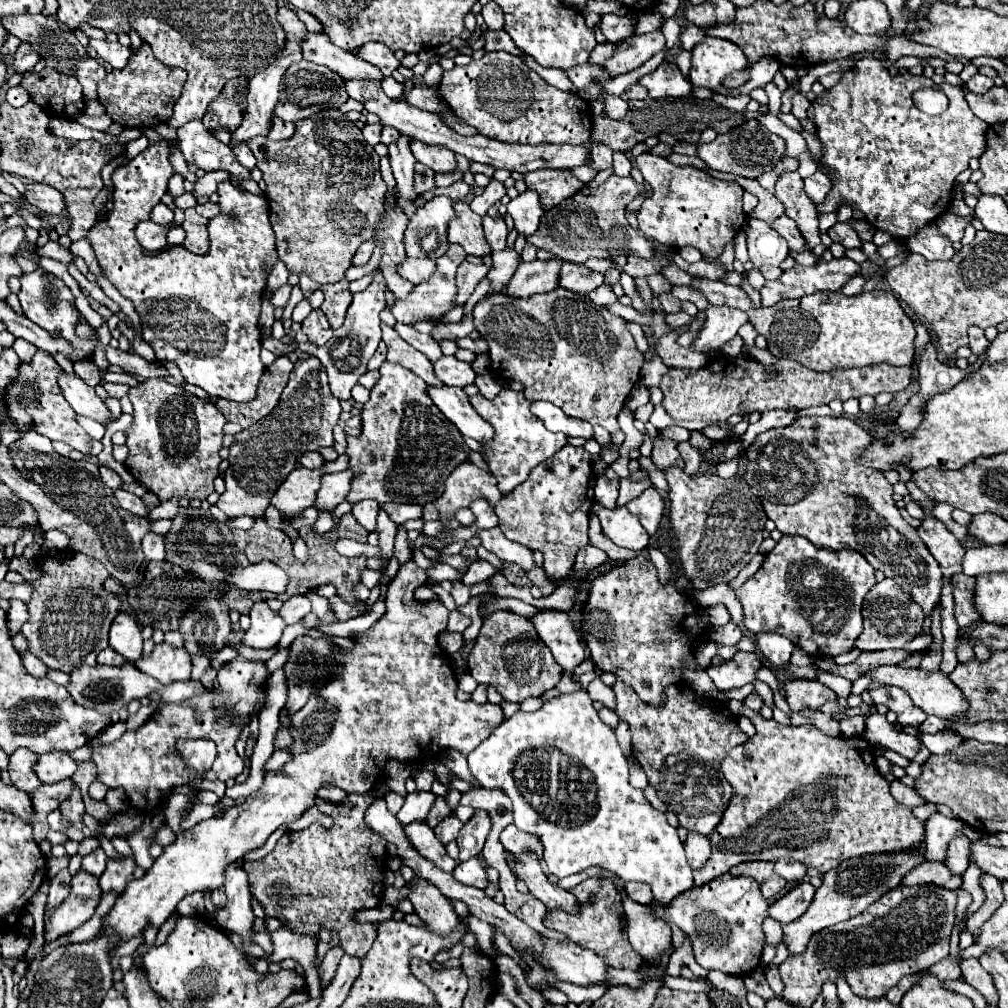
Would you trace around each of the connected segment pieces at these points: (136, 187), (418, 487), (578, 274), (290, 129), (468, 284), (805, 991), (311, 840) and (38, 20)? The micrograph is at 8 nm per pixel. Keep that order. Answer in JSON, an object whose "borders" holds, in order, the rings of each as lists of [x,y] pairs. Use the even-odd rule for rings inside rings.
{"borders":[[[[167,140],[153,144],[127,166],[113,172],[113,210],[107,214],[107,220],[95,222],[87,238],[109,282],[121,296],[129,298],[139,312],[143,338],[153,346],[157,358],[161,362],[173,360],[189,384],[203,388],[213,398],[251,402],[265,370],[259,360],[259,312],[267,282],[263,260],[277,260],[267,198],[225,180],[219,186],[219,206],[223,214],[209,220],[209,254],[197,256],[181,246],[173,246],[159,256],[145,256],[139,242],[135,242],[135,226],[149,218],[159,196],[167,192],[167,180],[173,176],[169,164],[171,146],[177,146],[177,142]],[[227,214],[237,214],[237,218],[233,220]],[[199,308],[219,322],[199,318]]],[[[383,362],[379,368],[381,378],[371,390],[371,398],[363,404],[361,412],[361,434],[347,436],[347,450],[349,456],[349,470],[353,472],[351,490],[347,494],[347,502],[355,504],[361,500],[377,500],[379,504],[385,502],[403,502],[403,504],[427,504],[435,502],[443,494],[443,486],[451,470],[459,466],[459,462],[467,460],[469,448],[463,442],[463,436],[455,428],[455,424],[447,422],[439,408],[427,398],[427,384],[415,376],[411,370],[403,368],[401,364]]],[[[563,262],[561,274],[559,274],[559,286],[563,286],[565,290],[577,292],[577,294],[589,294],[601,284],[603,284],[603,274],[591,272],[581,264]]],[[[273,118],[273,124],[271,124],[271,132],[267,138],[271,140],[285,140],[285,138],[291,138],[295,132],[295,124],[291,122],[283,122],[281,118]]],[[[463,262],[457,270],[457,288],[459,288],[459,294],[457,294],[457,306],[465,304],[469,300],[469,296],[473,294],[473,290],[477,288],[477,284],[487,276],[487,270],[489,266],[487,264],[469,264],[469,262]]],[[[899,884],[853,920],[835,924],[813,936],[805,956],[787,958],[779,966],[785,984],[785,1002],[811,1006],[823,982],[835,982],[839,976],[847,978],[857,996],[881,998],[889,988],[897,986],[903,976],[923,972],[949,954],[949,936],[957,916],[955,906],[957,894],[947,888],[933,884]]],[[[347,794],[347,798],[339,804],[331,804],[325,800],[317,800],[317,808],[333,818],[331,828],[325,828],[321,822],[311,824],[305,830],[299,832],[285,832],[275,850],[267,854],[261,862],[251,862],[245,860],[245,870],[249,874],[249,884],[251,884],[251,894],[253,898],[263,906],[265,914],[271,918],[277,918],[283,922],[285,928],[301,934],[313,934],[319,938],[319,930],[327,932],[337,932],[339,934],[339,946],[345,950],[349,956],[359,956],[363,958],[371,944],[377,938],[377,928],[367,922],[361,924],[355,920],[355,914],[359,910],[375,908],[379,904],[379,880],[383,888],[383,876],[381,870],[385,868],[385,840],[379,838],[363,820],[367,806],[375,800],[375,796],[369,794]]],[[[37,14],[31,18],[3,16],[1,22],[9,34],[17,36],[21,42],[31,44],[31,48],[41,56],[41,60],[45,60],[45,64],[51,64],[51,68],[55,68],[61,74],[71,74],[71,76],[79,78],[87,100],[97,100],[97,84],[99,84],[99,80],[103,80],[107,76],[107,72],[101,64],[97,64],[95,58],[91,58],[85,52],[85,48],[75,38],[73,30],[63,26],[55,16],[43,16],[43,14]]]]}

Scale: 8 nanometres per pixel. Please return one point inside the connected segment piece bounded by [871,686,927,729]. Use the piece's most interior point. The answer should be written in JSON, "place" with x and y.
{"place":[908,714]}

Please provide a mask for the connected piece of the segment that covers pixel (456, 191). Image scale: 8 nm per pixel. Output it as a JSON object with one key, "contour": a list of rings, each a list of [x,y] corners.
{"contour":[[[459,180],[459,182],[455,182],[453,186],[449,186],[449,188],[435,188],[435,190],[431,190],[431,192],[427,192],[427,194],[423,194],[423,198],[425,200],[433,200],[435,196],[449,196],[451,200],[463,200],[467,194],[469,194],[469,184],[467,182],[463,182],[463,180]]]}

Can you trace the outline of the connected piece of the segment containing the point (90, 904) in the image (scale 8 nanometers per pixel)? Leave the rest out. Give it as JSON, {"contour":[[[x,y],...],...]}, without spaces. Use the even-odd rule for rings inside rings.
{"contour":[[[81,870],[73,878],[71,894],[59,906],[47,910],[45,940],[53,942],[63,934],[69,934],[75,928],[79,928],[83,922],[87,922],[93,916],[99,898],[101,898],[101,890],[97,878]]]}

